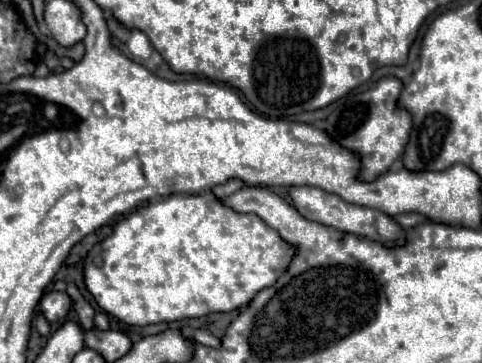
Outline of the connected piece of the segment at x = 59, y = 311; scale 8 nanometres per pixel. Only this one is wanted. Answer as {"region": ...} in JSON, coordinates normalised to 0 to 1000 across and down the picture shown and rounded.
{"region":[[[102,802],[85,824],[85,857],[106,890],[135,879],[147,846],[151,846],[151,824],[135,802]]]}

